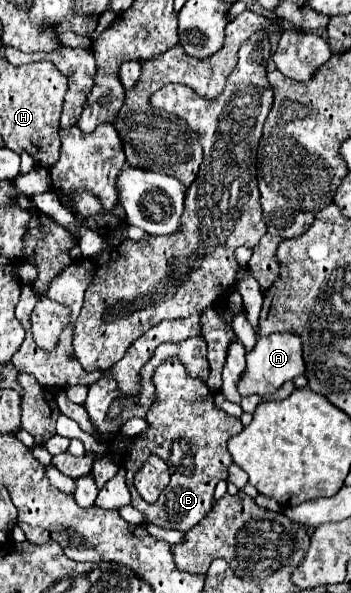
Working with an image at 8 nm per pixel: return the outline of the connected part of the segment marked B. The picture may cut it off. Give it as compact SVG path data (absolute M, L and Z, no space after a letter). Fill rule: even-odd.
M176 356L166 358L166 362L154 370L152 382L156 386L156 402L144 416L148 430L128 442L128 450L122 460L122 468L126 470L126 484L132 494L130 504L144 512L148 522L160 528L188 532L210 512L216 484L228 478L232 456L226 448L226 442L230 436L242 432L242 422L218 410L214 406L214 396L210 390L206 390L206 384L200 378L192 378ZM150 454L158 454L168 464L172 474L170 484L162 490L158 502L154 504L146 504L140 496L136 496L132 484L138 466L142 466Z

